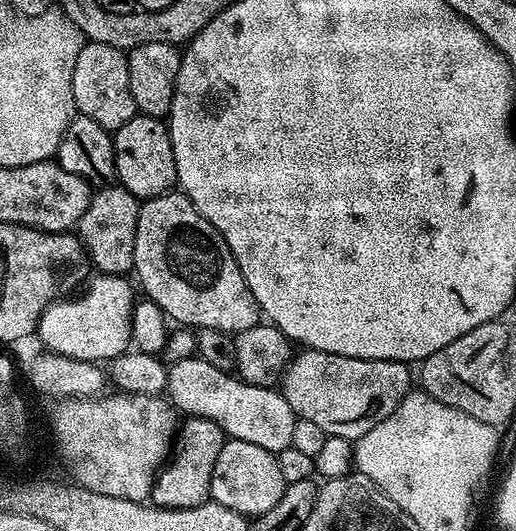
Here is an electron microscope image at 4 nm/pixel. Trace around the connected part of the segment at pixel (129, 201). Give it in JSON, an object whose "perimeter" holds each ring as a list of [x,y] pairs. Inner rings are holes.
{"perimeter":[[[112,184],[96,189],[91,196],[85,216],[81,216],[77,237],[92,267],[99,274],[126,275],[135,264],[135,241],[137,240],[137,216],[140,199],[135,198],[124,186]]]}

